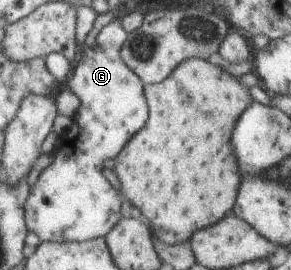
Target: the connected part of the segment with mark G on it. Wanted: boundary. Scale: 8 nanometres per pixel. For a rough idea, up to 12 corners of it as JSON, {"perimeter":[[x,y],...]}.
{"perimeter":[[123,16],[70,78],[83,105],[27,202],[42,242],[123,221],[105,177],[149,121]]}

